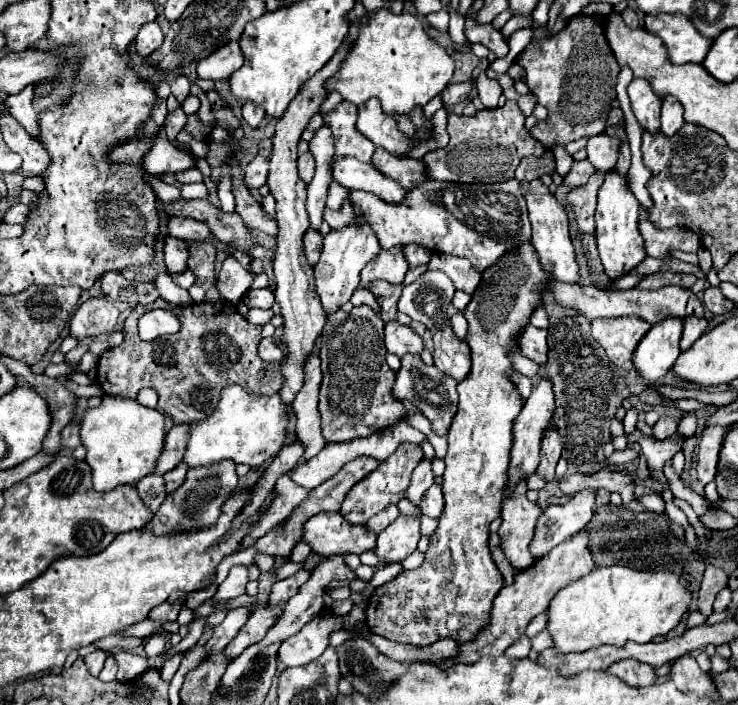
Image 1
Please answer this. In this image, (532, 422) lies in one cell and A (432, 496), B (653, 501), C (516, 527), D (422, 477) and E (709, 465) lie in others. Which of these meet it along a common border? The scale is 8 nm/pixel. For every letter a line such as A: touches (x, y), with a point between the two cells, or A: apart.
A: apart
B: apart
C: touches (516, 484)
D: apart
E: apart

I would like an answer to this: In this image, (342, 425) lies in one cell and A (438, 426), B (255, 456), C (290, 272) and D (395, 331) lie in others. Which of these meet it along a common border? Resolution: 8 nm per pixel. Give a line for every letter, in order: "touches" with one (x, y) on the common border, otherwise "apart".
A: touches (392, 388)
B: apart
C: touches (323, 326)
D: touches (383, 338)

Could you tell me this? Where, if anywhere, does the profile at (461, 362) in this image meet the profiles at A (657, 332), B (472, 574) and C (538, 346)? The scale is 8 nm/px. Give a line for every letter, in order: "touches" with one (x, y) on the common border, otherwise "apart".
A: apart
B: touches (471, 360)
C: apart

